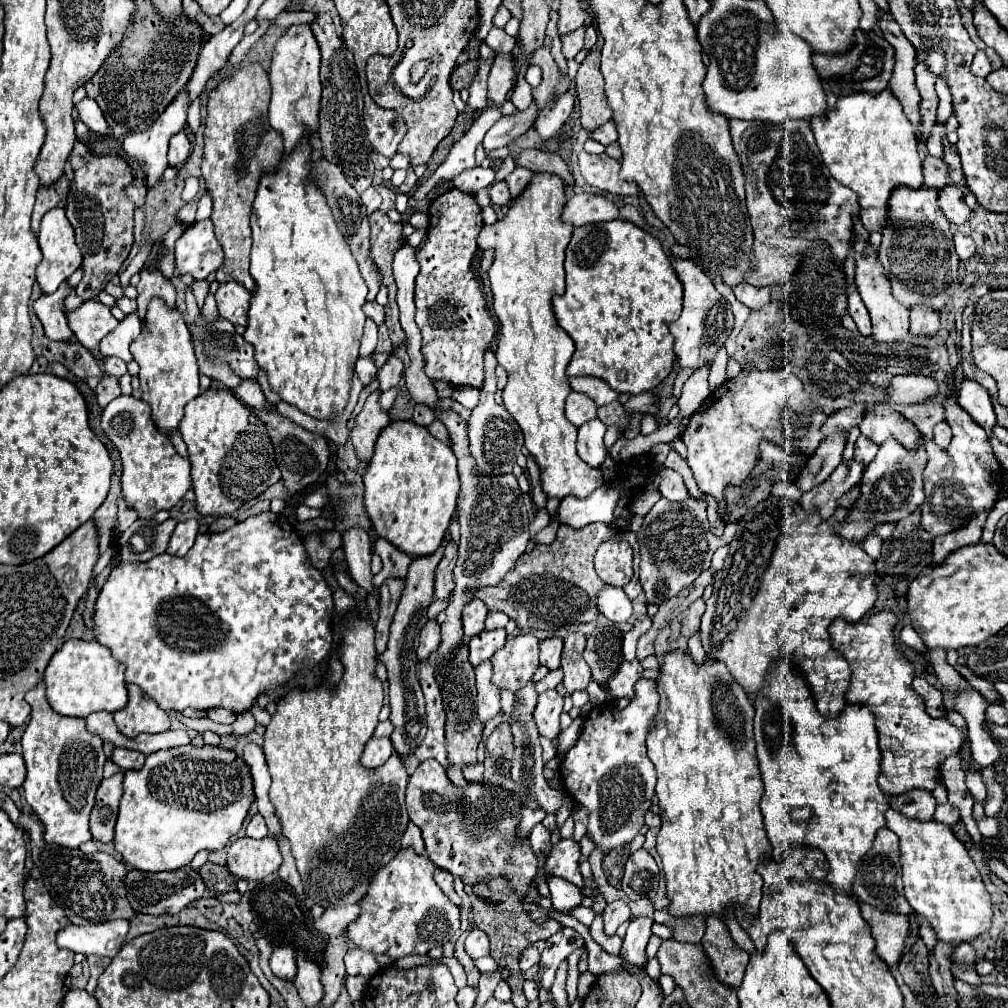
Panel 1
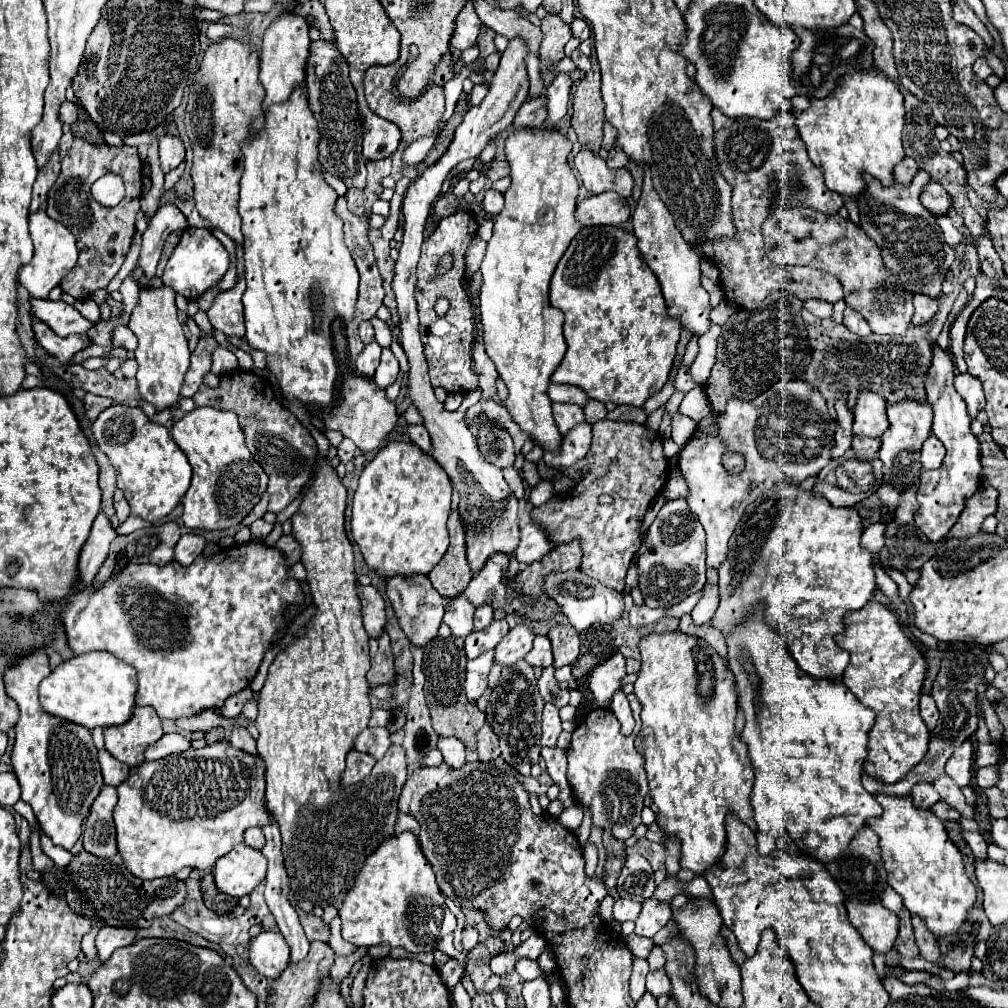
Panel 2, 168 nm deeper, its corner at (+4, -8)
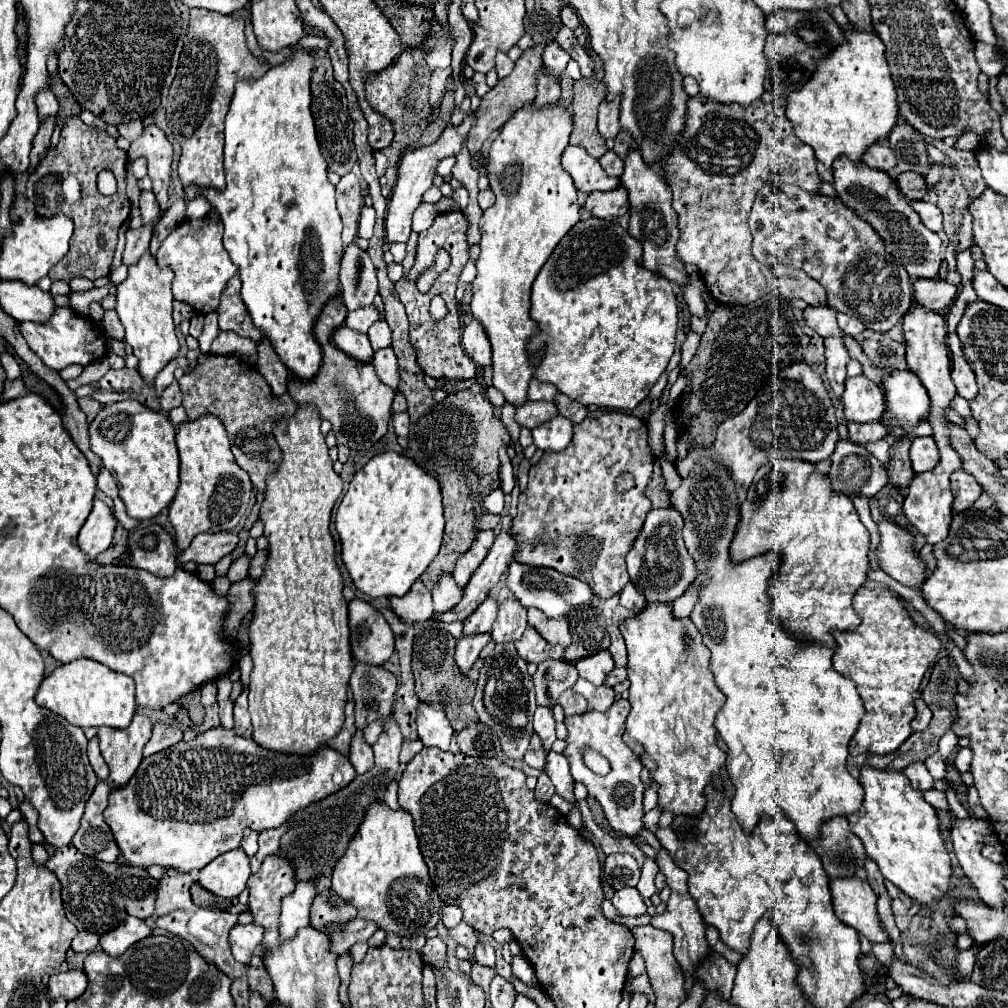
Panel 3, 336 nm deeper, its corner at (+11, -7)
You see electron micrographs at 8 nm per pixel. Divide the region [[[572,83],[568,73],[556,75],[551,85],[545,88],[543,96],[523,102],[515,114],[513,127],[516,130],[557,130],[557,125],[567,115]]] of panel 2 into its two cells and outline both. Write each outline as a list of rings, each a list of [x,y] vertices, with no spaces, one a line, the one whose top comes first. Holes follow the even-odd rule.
[[[562,72],[556,75],[551,85],[545,88],[547,116],[543,126],[544,130],[557,130],[557,125],[567,115],[572,83],[568,73]]]
[[[545,96],[537,99],[528,99],[515,114],[513,127],[520,129],[542,129],[547,116]]]

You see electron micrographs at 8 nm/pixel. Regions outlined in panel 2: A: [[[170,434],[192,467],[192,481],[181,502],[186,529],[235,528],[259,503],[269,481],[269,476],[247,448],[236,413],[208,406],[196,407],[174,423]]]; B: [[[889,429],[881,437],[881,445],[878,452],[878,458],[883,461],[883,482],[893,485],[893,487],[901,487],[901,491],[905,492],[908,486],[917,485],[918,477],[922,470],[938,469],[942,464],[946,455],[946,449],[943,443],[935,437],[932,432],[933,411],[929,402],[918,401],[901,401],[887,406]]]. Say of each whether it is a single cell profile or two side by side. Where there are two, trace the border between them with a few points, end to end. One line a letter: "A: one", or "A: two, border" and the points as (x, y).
A: one
B: two, border (932, 432), (924, 440), (920, 448), (919, 459), (923, 469)

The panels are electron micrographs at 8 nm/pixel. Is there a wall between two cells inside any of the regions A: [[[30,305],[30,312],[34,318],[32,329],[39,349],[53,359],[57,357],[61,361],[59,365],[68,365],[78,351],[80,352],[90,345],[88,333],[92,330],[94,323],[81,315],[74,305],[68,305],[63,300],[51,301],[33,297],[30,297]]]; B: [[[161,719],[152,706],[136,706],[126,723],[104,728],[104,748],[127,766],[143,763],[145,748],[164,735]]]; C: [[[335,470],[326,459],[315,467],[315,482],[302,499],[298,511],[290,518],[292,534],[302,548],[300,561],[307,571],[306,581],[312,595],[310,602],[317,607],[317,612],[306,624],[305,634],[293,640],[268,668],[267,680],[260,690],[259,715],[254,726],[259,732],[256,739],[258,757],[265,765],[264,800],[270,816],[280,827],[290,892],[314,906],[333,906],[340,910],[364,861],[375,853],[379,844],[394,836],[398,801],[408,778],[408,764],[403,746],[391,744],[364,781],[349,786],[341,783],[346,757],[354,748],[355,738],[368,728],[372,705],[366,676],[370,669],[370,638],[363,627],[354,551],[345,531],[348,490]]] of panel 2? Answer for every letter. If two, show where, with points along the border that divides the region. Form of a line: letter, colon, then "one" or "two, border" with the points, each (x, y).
A: two, border (34, 318), (36, 317), (45, 322), (60, 336), (69, 334), (87, 335)
B: one
C: one

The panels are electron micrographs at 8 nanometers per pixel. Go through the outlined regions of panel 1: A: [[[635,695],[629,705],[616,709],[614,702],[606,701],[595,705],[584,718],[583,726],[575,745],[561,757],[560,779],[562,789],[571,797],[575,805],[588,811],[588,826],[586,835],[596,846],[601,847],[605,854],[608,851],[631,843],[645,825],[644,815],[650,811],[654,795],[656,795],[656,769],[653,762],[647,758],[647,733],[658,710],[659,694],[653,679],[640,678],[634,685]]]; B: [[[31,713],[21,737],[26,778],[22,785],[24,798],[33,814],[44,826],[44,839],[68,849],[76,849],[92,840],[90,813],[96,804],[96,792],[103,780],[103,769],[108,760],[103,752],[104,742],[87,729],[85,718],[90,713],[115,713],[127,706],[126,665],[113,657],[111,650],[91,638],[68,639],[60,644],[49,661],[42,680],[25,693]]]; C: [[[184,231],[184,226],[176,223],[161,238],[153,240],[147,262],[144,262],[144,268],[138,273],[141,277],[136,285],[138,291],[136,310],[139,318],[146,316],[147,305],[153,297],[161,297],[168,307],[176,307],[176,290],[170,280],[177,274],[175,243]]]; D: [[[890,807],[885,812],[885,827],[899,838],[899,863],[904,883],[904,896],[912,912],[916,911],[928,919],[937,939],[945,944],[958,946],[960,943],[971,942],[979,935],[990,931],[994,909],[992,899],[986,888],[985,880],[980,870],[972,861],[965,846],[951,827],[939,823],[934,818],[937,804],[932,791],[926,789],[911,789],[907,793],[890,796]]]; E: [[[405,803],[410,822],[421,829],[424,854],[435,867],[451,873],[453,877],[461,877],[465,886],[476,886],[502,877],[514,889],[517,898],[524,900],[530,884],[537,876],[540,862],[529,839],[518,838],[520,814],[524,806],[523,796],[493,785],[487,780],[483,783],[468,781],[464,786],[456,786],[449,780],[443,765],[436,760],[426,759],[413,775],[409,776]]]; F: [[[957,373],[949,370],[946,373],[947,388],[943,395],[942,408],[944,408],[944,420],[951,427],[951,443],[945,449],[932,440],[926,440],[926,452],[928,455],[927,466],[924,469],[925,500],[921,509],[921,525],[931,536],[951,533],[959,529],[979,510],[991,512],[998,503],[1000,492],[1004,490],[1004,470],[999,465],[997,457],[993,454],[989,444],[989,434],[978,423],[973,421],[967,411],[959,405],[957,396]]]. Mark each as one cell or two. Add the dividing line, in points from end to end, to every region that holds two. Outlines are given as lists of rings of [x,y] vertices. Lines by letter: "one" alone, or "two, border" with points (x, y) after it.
A: one
B: two, border (42, 680), (45, 686), (45, 698), (56, 712), (67, 716), (79, 716), (84, 719)
C: two, border (144, 268), (158, 268), (169, 280)
D: two, border (890, 806), (892, 805), (911, 818), (919, 820), (933, 818)
E: one
F: one

